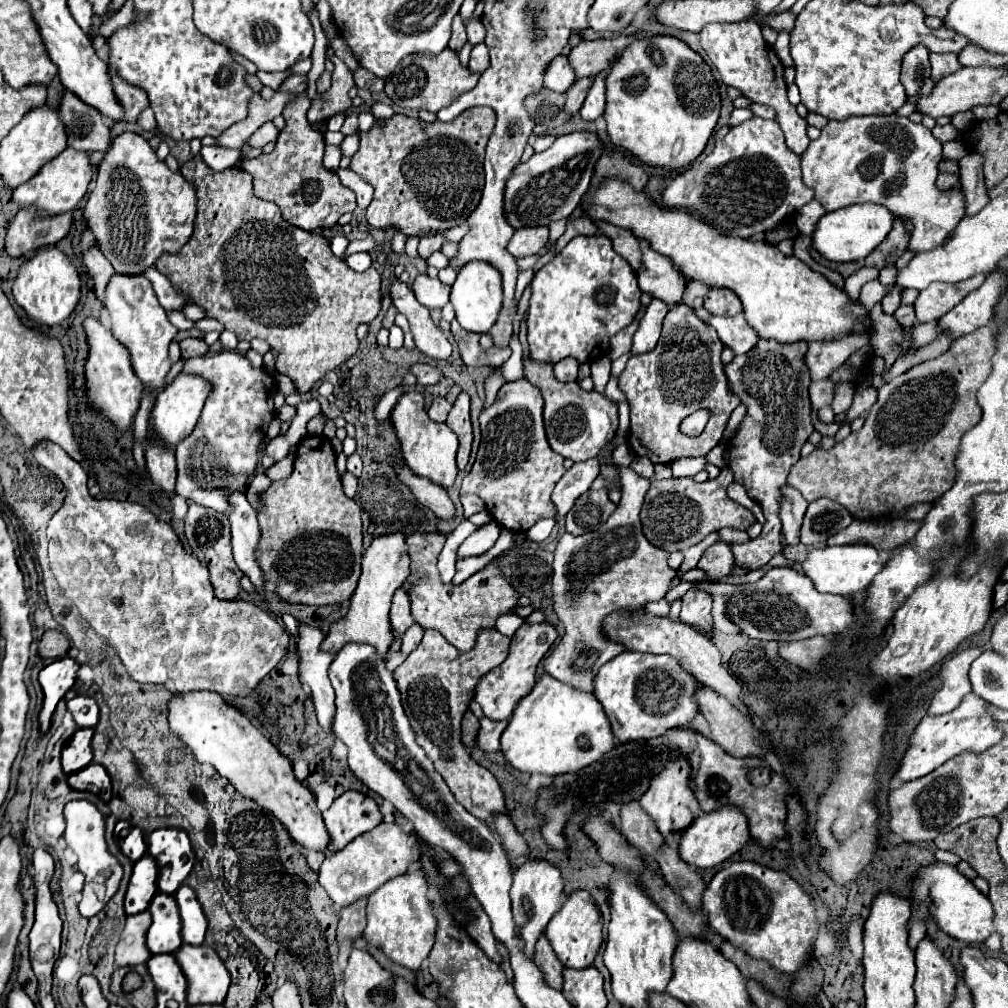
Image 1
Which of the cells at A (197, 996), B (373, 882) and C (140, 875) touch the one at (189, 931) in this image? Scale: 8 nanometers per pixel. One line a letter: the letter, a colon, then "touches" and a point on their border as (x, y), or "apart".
A: touches (193, 944)
B: apart
C: apart

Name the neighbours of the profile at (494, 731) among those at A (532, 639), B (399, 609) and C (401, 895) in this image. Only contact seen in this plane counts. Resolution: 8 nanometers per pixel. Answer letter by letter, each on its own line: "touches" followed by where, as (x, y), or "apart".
A: touches (495, 720)
B: apart
C: apart

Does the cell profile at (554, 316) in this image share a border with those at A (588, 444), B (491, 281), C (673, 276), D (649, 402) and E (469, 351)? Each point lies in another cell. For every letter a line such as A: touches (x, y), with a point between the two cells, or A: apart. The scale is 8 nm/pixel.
A: touches (538, 361)
B: apart
C: touches (637, 282)
D: apart
E: apart

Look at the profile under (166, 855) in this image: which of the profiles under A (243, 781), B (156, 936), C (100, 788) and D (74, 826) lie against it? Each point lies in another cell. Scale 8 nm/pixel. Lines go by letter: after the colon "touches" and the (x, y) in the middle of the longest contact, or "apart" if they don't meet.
A: apart
B: touches (165, 893)
C: apart
D: apart

